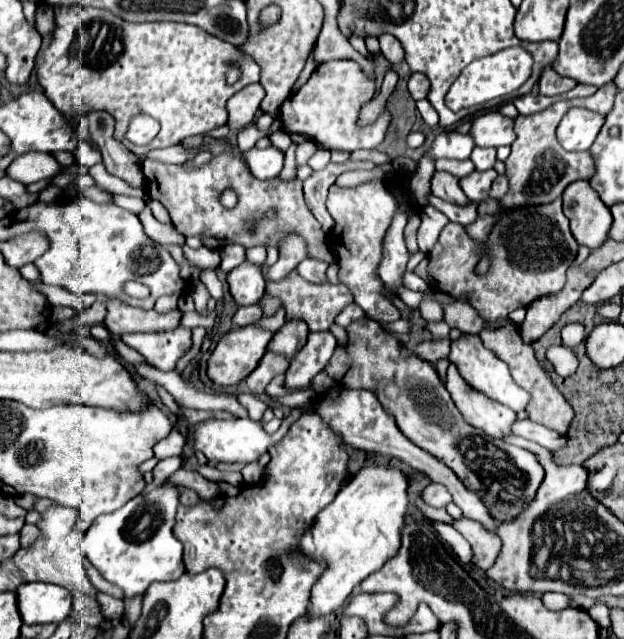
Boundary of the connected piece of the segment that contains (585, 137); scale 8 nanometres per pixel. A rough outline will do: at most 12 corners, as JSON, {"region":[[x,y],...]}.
{"region":[[572,108],[556,136],[564,150],[592,146],[600,114]]}

